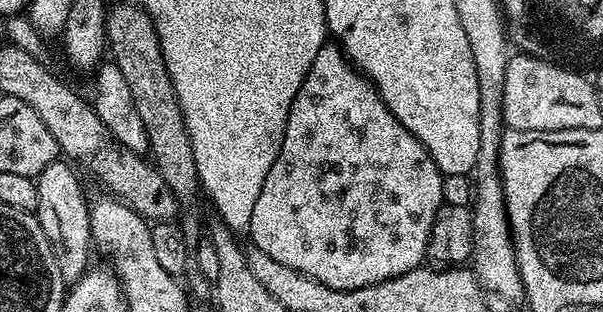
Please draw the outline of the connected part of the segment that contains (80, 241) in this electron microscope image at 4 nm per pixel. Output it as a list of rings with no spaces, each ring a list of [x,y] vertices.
[[[57,159],[50,162],[40,176],[35,178],[38,187],[38,207],[35,215],[50,243],[54,263],[58,263],[58,275],[62,275],[64,284],[68,287],[84,278],[90,268],[88,256],[94,253],[88,214],[90,201],[89,198],[84,198],[84,189],[80,186],[75,172],[77,170],[67,160]]]

